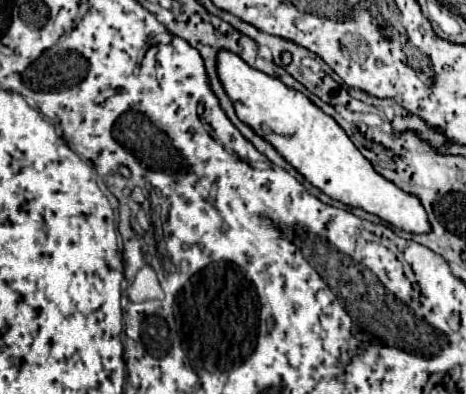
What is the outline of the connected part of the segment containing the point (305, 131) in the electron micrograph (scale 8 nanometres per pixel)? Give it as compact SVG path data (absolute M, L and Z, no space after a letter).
M221 49L217 53L217 75L227 91L237 117L249 125L259 137L271 143L277 153L291 163L313 187L329 195L331 199L361 207L409 233L427 233L429 221L427 213L417 201L417 197L397 189L391 181L385 181L369 161L359 153L359 149L349 141L345 131L335 123L333 117L325 115L317 105L313 105L303 93L289 89L275 77L249 67L239 55Z

